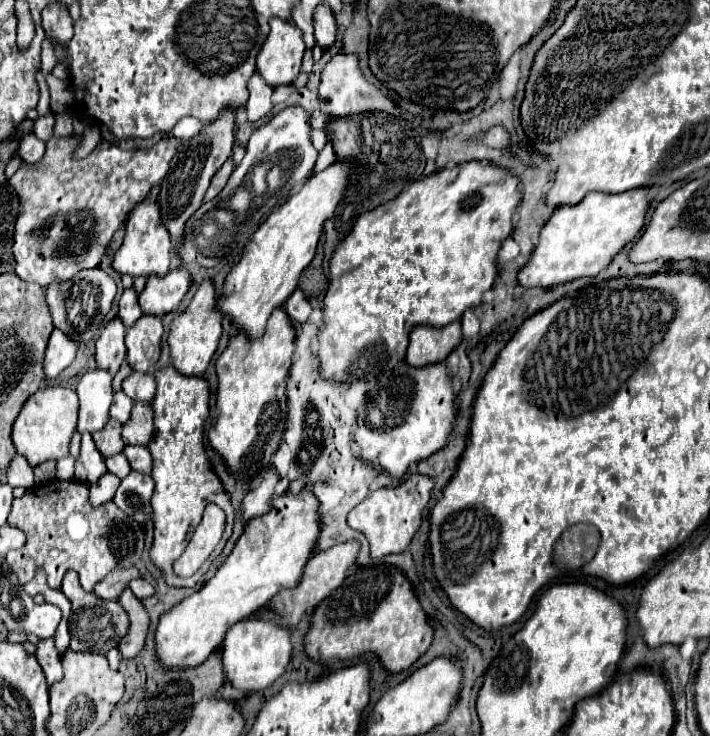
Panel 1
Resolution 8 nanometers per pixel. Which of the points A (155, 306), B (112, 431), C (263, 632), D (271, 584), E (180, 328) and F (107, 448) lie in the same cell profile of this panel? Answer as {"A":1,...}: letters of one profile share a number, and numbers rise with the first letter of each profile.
{"A":1,"B":2,"C":3,"D":4,"E":5,"F":2}

